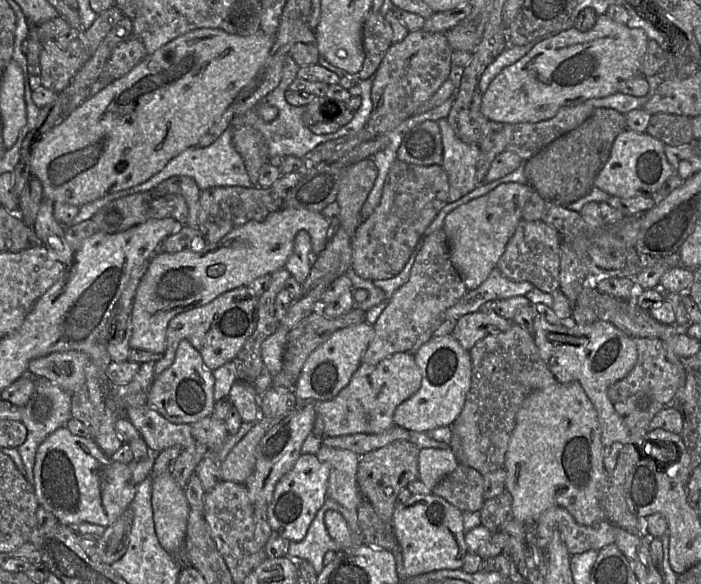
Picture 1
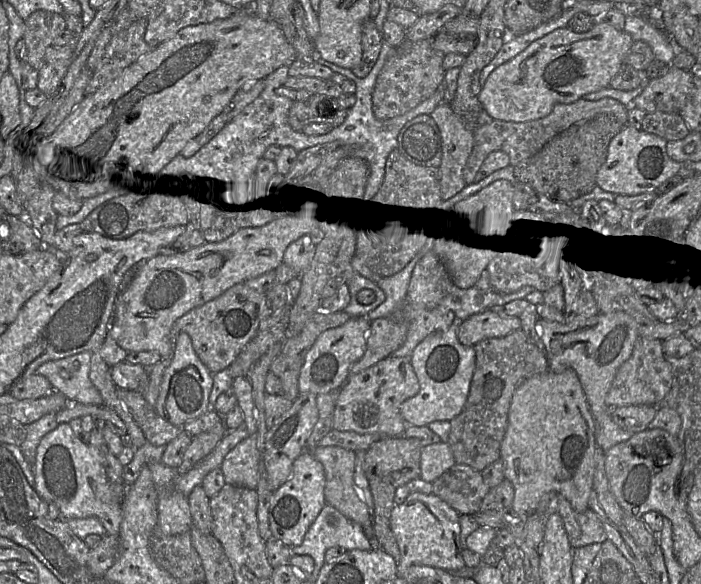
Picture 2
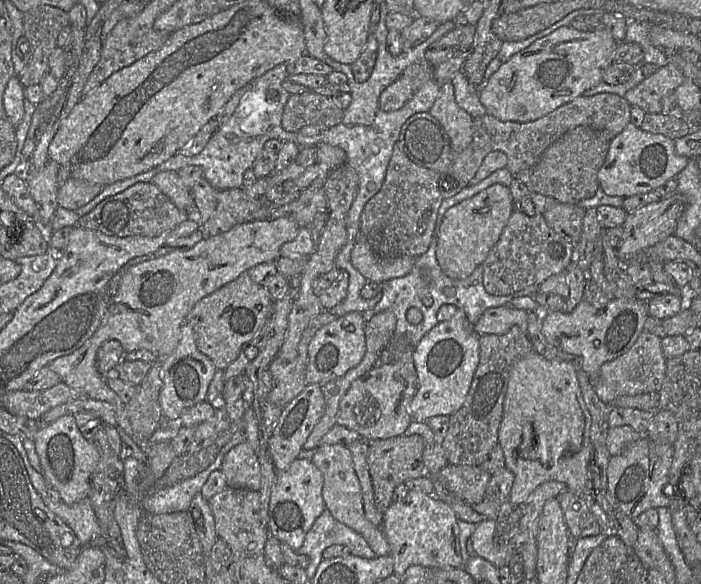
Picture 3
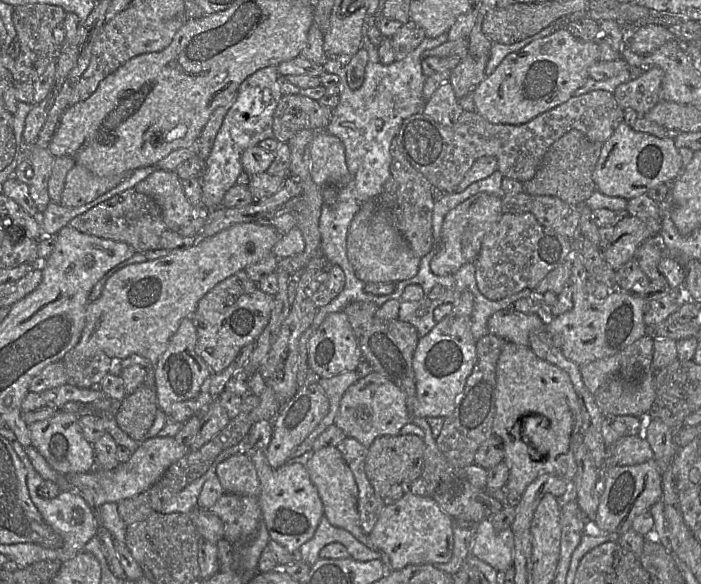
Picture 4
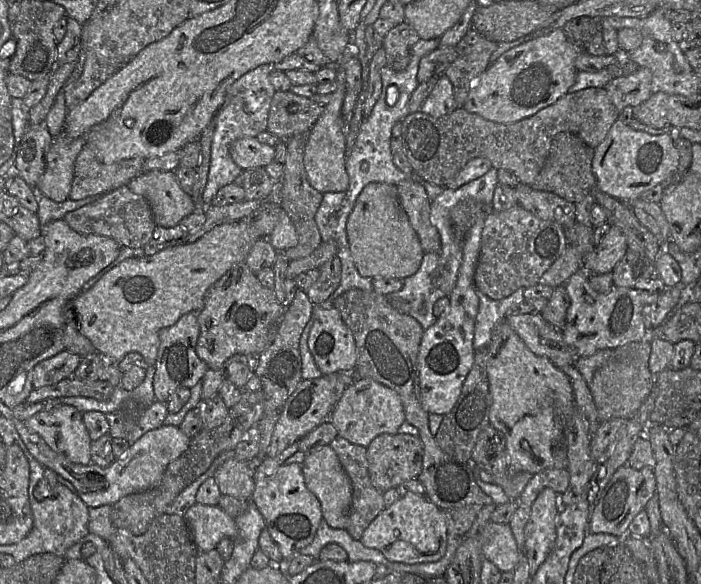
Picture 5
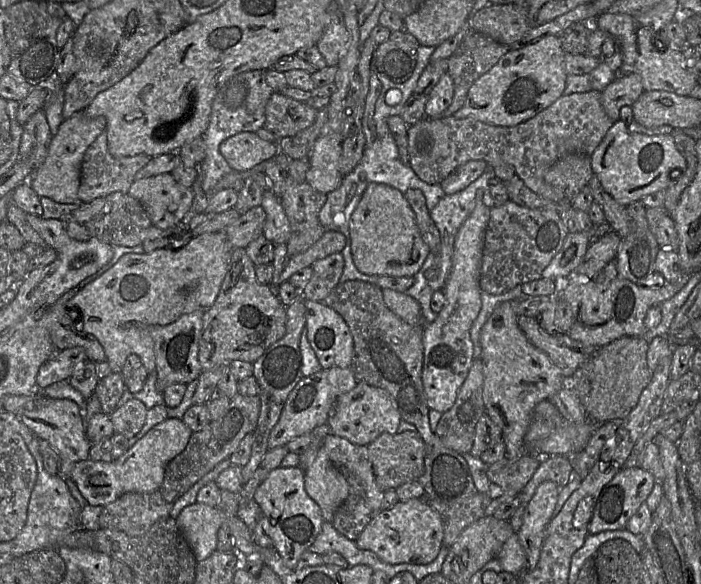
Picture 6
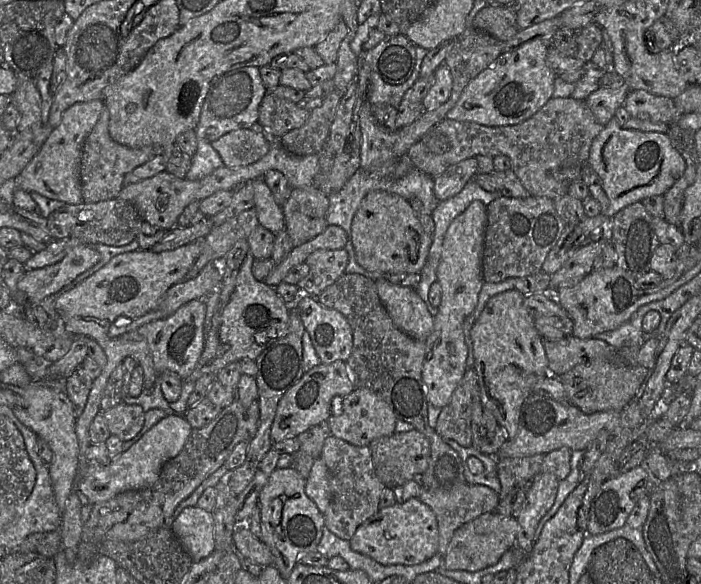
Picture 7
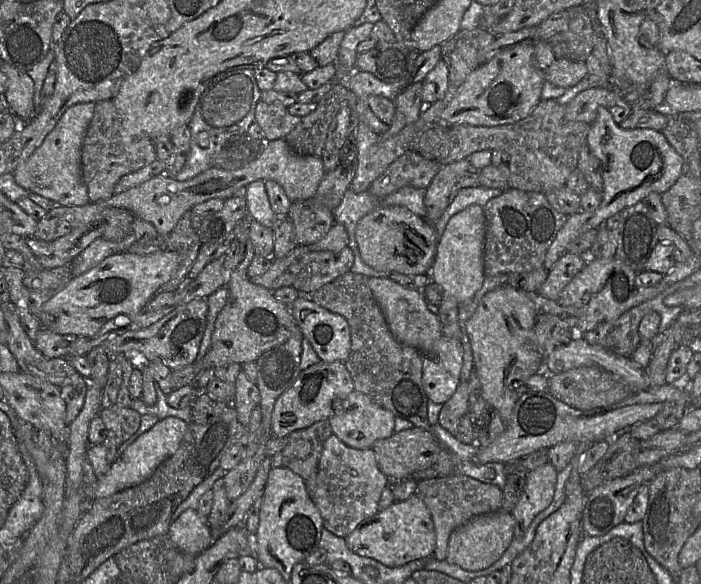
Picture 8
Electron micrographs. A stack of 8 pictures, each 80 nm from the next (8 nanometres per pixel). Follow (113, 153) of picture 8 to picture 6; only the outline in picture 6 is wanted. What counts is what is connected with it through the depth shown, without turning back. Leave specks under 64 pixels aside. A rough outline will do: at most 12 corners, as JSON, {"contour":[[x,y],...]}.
{"contour":[[104,130],[86,149],[78,199],[127,193],[152,157],[110,154]]}

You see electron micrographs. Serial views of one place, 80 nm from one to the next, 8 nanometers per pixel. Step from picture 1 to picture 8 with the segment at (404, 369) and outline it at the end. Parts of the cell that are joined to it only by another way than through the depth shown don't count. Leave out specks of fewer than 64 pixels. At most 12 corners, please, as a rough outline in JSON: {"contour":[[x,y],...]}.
{"contour":[[355,390],[334,401],[332,434],[369,449],[394,433],[393,413]]}

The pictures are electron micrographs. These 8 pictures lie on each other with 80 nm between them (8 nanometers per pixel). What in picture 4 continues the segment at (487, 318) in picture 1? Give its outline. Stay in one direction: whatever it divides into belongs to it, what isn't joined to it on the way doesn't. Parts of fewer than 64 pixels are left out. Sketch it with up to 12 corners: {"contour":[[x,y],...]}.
{"contour":[[512,307],[488,320],[489,334],[529,346],[546,333],[546,317]]}

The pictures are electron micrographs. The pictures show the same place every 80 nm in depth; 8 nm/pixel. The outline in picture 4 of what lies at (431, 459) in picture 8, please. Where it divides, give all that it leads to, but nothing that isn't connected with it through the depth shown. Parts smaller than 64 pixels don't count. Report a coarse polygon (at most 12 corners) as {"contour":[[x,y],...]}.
{"contour":[[380,436],[365,473],[384,499],[394,485],[421,478],[425,444]]}

